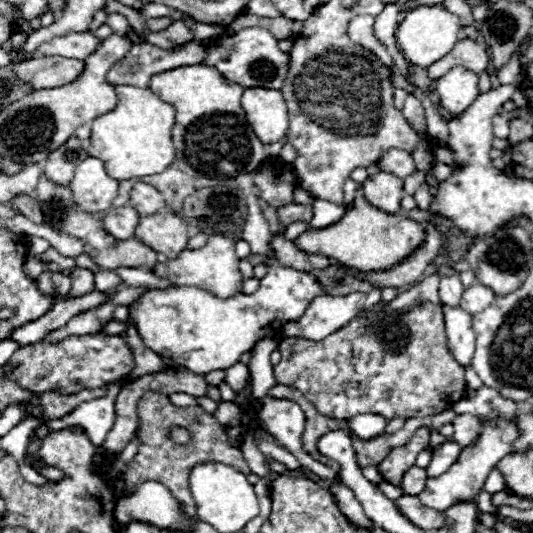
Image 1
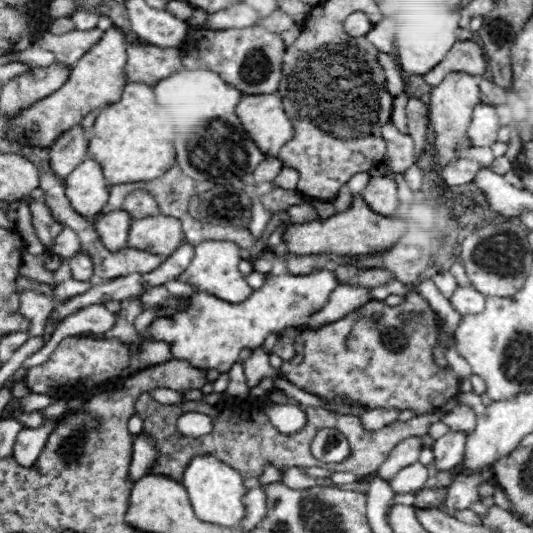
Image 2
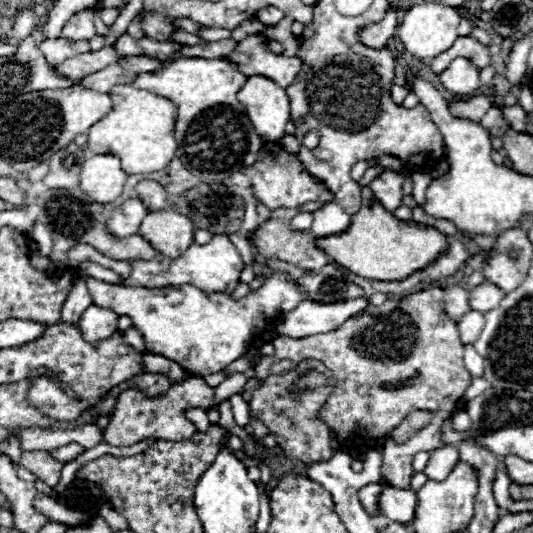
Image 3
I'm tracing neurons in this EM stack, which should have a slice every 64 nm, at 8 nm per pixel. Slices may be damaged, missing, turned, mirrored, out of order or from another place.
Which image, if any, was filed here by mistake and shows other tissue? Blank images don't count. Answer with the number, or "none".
none

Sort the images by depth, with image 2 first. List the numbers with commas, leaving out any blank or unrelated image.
2, 1, 3

